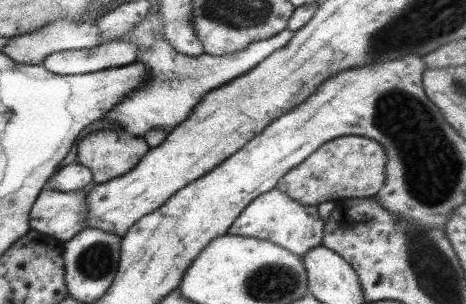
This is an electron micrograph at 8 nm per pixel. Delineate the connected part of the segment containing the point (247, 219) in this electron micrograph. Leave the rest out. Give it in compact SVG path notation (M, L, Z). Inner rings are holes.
M273 188L254 197L233 220L233 223L227 229L227 234L266 240L302 258L309 249L321 246L323 222L317 215L317 205L303 205L301 202L295 201L278 189Z

